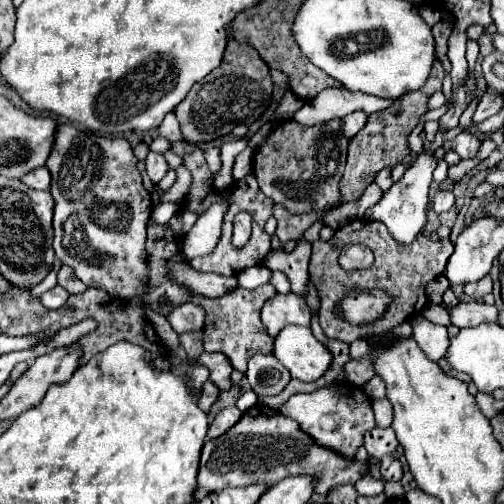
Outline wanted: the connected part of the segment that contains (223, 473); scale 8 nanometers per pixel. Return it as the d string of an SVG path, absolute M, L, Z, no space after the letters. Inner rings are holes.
M255 404L241 416L239 424L229 428L223 436L205 442L197 474L197 490L219 492L229 486L249 486L255 482L273 486L293 474L311 474L319 478L317 494L327 494L329 488L337 488L339 484L355 484L367 474L367 470L369 462L345 458L339 452L331 452L331 448L315 444L315 440L305 436L295 420L273 408Z

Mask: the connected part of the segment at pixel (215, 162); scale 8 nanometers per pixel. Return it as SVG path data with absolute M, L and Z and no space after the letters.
M203 146L203 154L205 154L205 160L209 164L209 170L211 172L217 172L221 168L221 150L217 146Z

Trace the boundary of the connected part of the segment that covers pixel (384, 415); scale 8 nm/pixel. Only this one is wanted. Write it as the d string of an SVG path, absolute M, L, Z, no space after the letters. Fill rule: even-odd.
M387 398L375 400L375 402L373 402L373 408L375 408L375 420L377 420L377 426L379 426L379 428L389 428L389 426L391 426L391 420L393 420L393 408L391 408L391 402L389 402Z

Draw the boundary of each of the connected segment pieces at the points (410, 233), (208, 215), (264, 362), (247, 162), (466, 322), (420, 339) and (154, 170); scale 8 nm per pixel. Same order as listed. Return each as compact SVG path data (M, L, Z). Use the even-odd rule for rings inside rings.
M423 148L417 156L415 156L415 162L411 164L411 168L403 174L403 178L393 184L383 196L381 200L371 206L365 216L371 218L371 220L379 220L387 226L387 230L391 232L393 240L399 244L399 246L407 246L411 244L427 226L429 218L427 218L427 206L429 206L429 186L431 186L431 174L437 166L437 160L435 160L435 154L429 152L427 148Z
M215 202L205 212L199 214L193 228L185 234L185 240L181 244L181 250L187 258L207 256L215 250L215 244L221 236L221 222L227 212L227 202Z
M255 354L249 360L245 376L257 396L279 394L291 380L287 368L283 368L273 354Z
M245 148L237 158L235 158L235 164L233 164L233 180L239 182L243 176L247 176L251 172L251 160L253 160L253 150L251 148Z
M471 300L471 302L459 302L457 306L445 306L447 314L451 316L451 324L465 328L465 326L477 326L483 322L495 322L497 318L497 308L487 306L483 302Z
M421 314L413 316L411 324L413 324L413 340L425 352L425 356L429 360L439 360L449 346L447 328L425 320Z
M150 151L145 162L147 162L147 174L149 174L153 184L157 184L165 176L165 172L169 170L165 156L157 154L157 152Z

